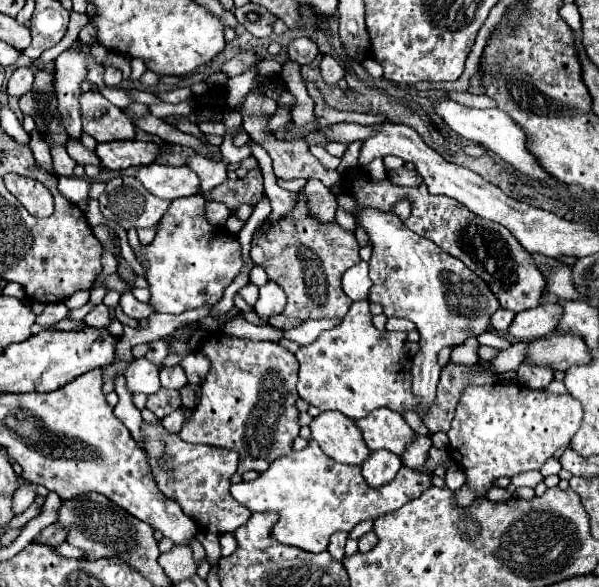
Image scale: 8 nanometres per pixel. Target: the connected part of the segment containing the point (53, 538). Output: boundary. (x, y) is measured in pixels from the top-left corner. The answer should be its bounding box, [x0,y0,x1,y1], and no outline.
[35,522,67,546]

